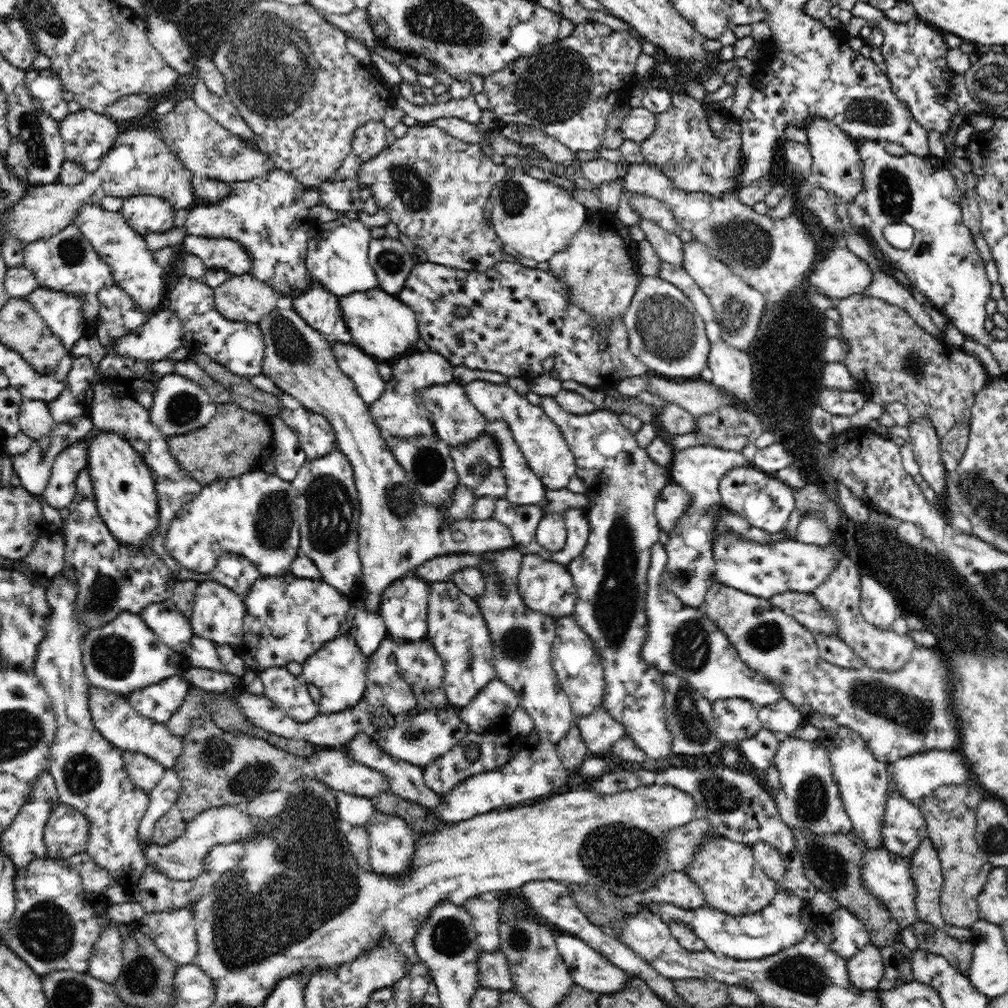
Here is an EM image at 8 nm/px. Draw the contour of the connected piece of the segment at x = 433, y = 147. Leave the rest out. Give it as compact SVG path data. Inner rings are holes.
M416 124L409 127L402 138L364 162L358 172L358 181L361 188L369 186L378 208L388 212L399 232L425 250L428 261L458 270L484 271L504 260L504 244L491 226L491 220L486 220L484 206L490 191L508 175L507 167L494 163L482 146L462 142L440 127Z

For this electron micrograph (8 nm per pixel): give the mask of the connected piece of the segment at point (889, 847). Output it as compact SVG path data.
M892 777L887 786L887 803L885 804L885 818L882 822L882 848L900 857L909 857L920 846L920 842L928 837L926 821L918 802L908 801L892 787Z

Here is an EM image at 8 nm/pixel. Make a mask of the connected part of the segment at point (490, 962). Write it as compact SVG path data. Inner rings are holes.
M498 951L481 952L478 962L480 987L488 987L501 991L513 988L507 957Z

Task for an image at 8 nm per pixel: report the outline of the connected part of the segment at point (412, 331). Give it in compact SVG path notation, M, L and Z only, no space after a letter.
M380 288L339 297L342 318L353 338L352 344L377 361L392 362L415 350L419 324L412 307Z

